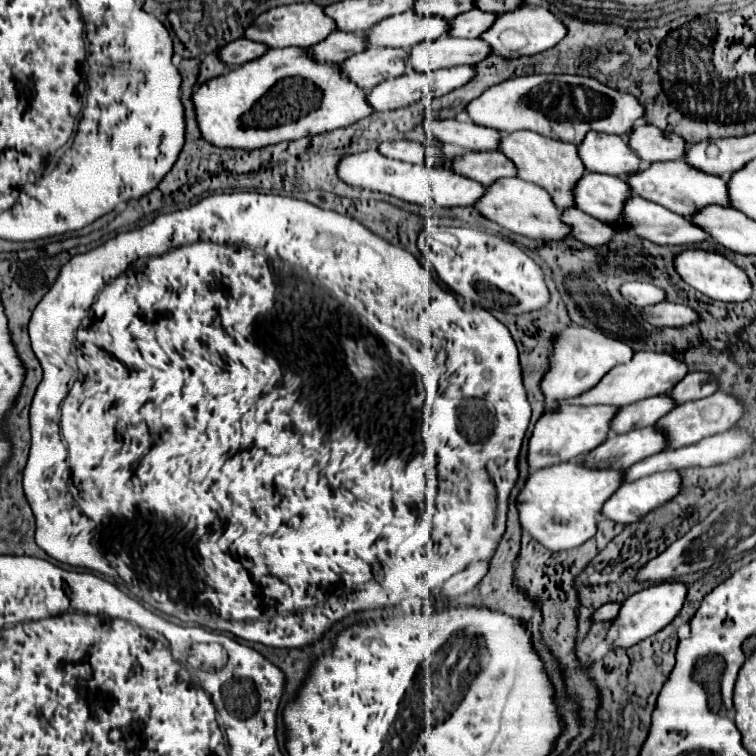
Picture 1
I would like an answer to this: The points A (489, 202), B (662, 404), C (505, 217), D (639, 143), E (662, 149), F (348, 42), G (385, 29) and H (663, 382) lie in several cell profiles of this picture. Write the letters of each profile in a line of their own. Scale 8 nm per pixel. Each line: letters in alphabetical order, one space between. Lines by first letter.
A C
B
D E
F
G
H

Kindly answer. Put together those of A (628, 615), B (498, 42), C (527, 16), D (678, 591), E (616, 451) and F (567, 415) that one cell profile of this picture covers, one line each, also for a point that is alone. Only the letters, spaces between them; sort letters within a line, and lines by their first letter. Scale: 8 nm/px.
A D
B C
E
F

